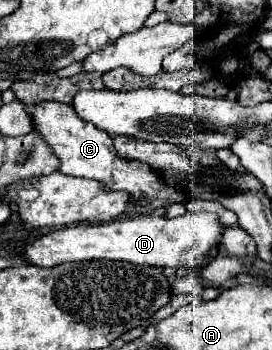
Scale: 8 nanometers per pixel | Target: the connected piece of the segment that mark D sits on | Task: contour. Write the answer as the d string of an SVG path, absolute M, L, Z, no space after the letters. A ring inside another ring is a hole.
M185 213L183 217L161 217L161 215L139 215L133 219L117 219L111 223L101 225L71 225L61 227L55 231L49 231L47 235L39 237L35 243L27 245L23 251L23 259L31 265L39 267L55 267L61 263L73 263L73 261L91 261L91 259L113 259L113 261L129 261L133 265L155 265L155 267L189 267L197 269L203 265L203 261L213 253L213 249L219 245L223 235L223 225L217 221L217 215L211 213Z

